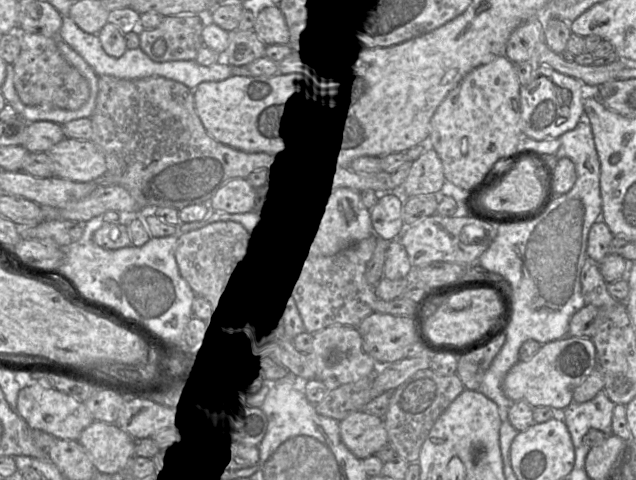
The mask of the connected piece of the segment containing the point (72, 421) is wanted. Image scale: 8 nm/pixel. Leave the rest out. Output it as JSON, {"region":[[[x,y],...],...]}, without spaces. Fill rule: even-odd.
{"region":[[[39,384],[25,387],[17,396],[17,413],[31,429],[39,429],[57,439],[78,440],[82,431],[93,421],[85,402]]]}

